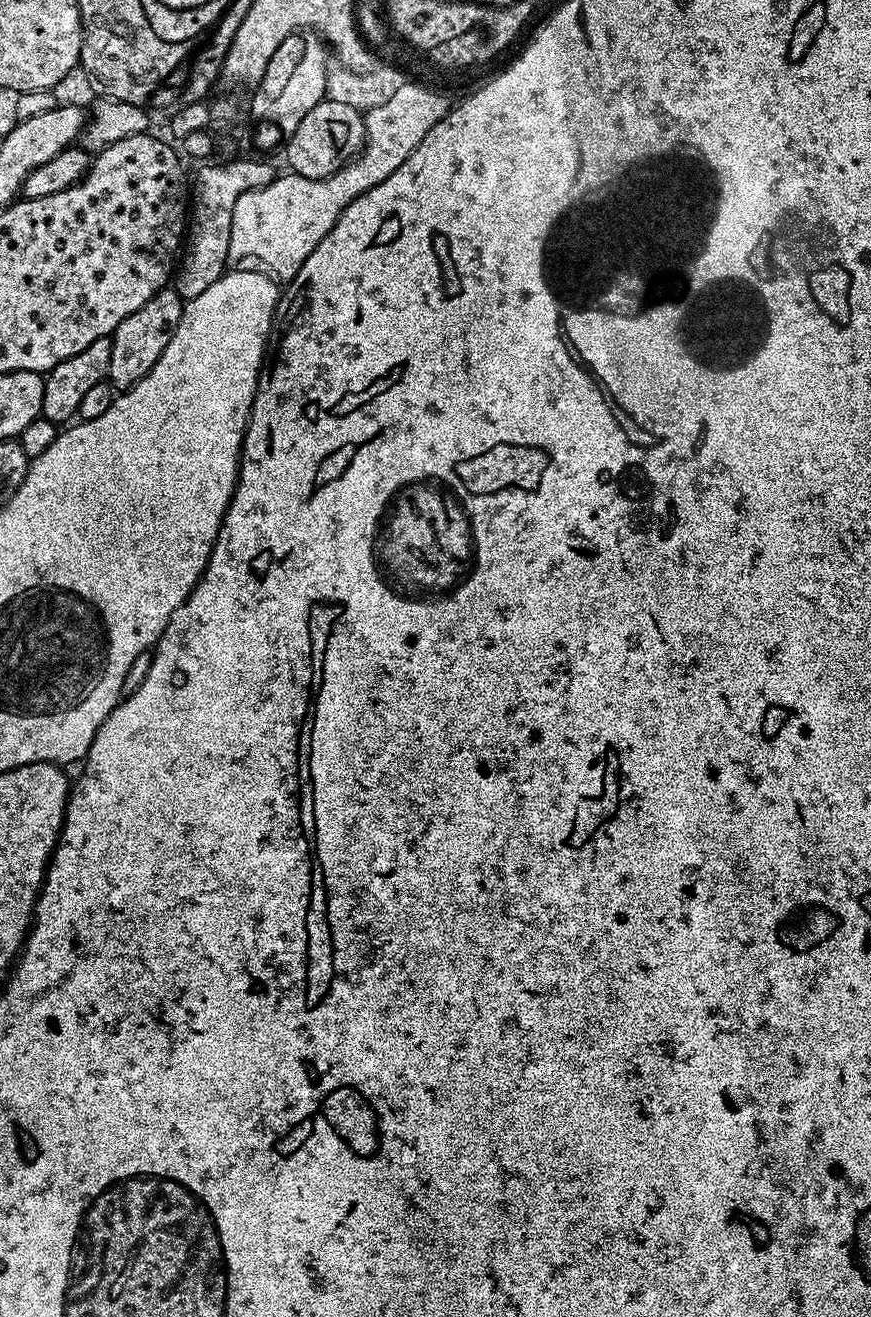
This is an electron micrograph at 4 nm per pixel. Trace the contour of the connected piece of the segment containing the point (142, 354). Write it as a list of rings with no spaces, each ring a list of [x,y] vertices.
[[[165,286],[154,294],[154,298],[150,298],[150,302],[146,302],[146,306],[138,306],[134,314],[127,316],[116,327],[116,331],[110,337],[112,349],[106,377],[107,383],[111,384],[113,389],[132,388],[152,369],[154,362],[162,358],[162,350],[166,350],[174,330],[178,330],[184,306],[185,301],[175,289],[172,286]]]

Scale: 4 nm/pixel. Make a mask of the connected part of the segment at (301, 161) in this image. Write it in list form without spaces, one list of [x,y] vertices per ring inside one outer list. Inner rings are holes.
[[[327,98],[320,100],[302,122],[298,122],[298,130],[288,137],[288,164],[293,173],[302,178],[324,180],[344,167],[349,160],[355,158],[364,147],[364,116],[354,106],[345,103],[330,101]]]

